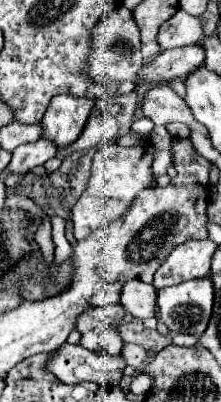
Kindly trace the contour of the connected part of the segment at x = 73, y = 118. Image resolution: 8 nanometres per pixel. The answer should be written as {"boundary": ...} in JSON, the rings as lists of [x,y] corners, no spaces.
{"boundary":[[[54,96],[50,102],[44,118],[42,118],[42,138],[52,140],[56,146],[68,146],[72,144],[92,110],[94,102],[88,98],[76,98],[76,96]]]}

